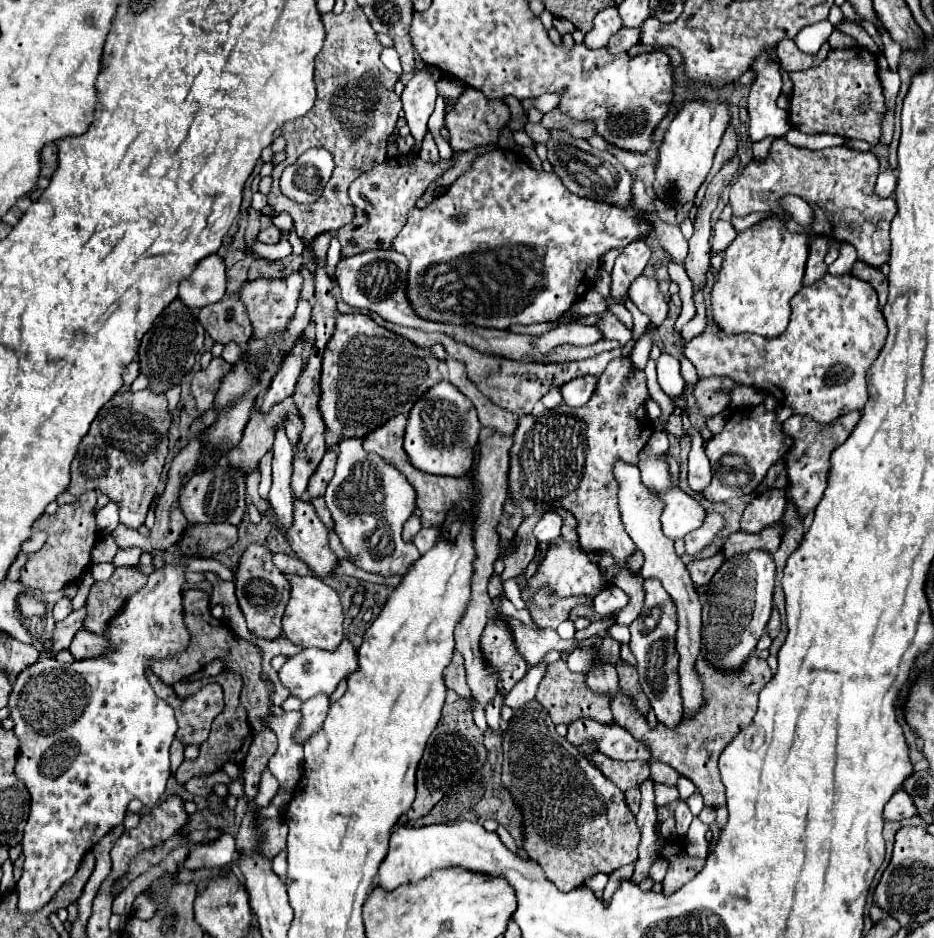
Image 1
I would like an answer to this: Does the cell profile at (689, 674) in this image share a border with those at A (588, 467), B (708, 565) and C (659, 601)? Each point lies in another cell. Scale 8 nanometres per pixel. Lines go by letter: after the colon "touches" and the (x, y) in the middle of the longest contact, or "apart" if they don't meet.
A: touches (617, 501)
B: touches (691, 578)
C: touches (675, 638)

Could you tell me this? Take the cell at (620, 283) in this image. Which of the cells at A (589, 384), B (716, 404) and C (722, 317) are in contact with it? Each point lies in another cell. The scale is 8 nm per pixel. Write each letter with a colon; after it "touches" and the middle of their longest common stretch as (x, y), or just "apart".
A: apart
B: apart
C: apart

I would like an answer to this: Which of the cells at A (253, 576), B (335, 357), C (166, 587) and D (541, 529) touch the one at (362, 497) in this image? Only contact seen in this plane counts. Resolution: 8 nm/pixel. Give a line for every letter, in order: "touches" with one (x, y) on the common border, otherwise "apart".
A: apart
B: touches (349, 436)
C: apart
D: apart

